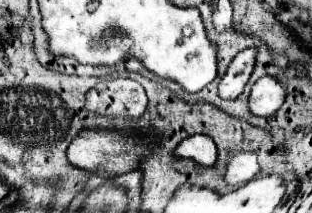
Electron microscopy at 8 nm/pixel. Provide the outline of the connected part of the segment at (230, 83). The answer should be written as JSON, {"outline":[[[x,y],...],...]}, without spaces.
{"outline":[[[254,47],[238,53],[234,57],[234,61],[230,63],[226,75],[220,81],[220,87],[218,87],[220,97],[222,99],[236,99],[244,91],[252,71],[254,71],[254,65],[256,65],[256,49]]]}

